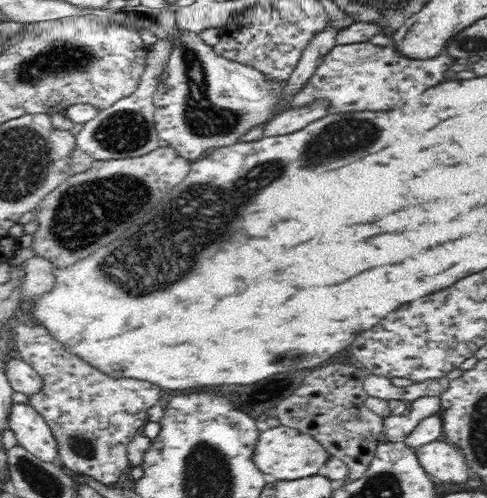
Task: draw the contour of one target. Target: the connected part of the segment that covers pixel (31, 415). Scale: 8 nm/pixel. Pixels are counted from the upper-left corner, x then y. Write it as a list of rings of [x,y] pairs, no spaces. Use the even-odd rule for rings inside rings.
[[[14,403],[8,415],[9,429],[14,432],[17,444],[44,462],[52,462],[58,445],[46,419],[29,403]]]

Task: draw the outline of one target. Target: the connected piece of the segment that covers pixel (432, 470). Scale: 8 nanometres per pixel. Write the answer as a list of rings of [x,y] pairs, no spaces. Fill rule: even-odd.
[[[442,439],[417,447],[415,453],[423,469],[440,482],[466,482],[471,474],[461,449]]]

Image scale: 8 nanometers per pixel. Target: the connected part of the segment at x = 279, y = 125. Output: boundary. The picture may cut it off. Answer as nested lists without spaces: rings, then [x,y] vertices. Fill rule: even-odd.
[[[320,99],[311,102],[305,107],[296,107],[278,113],[272,120],[266,122],[264,126],[264,136],[280,136],[292,134],[297,130],[302,130],[315,120],[320,120],[328,115],[330,101]]]

